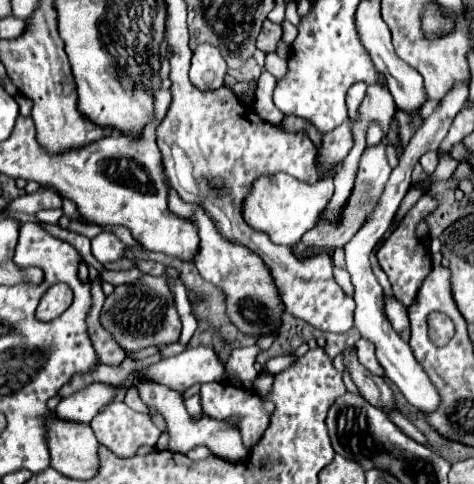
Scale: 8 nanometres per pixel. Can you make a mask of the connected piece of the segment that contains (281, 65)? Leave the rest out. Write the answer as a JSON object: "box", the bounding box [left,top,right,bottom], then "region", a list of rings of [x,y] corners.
{"box":[263,52,287,78],"region":[[[269,52],[267,56],[265,56],[265,66],[263,66],[267,72],[271,72],[275,78],[283,78],[283,74],[285,74],[285,70],[287,70],[287,60],[283,60],[283,58],[279,58],[277,54],[273,54],[273,52]]]}

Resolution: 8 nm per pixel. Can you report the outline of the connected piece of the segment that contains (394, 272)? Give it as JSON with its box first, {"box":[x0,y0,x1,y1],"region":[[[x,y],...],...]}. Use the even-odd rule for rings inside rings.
{"box":[377,196,437,306],"region":[[[423,196],[403,218],[401,226],[389,236],[389,242],[385,242],[379,252],[377,252],[377,260],[379,266],[383,268],[383,272],[389,276],[391,288],[393,288],[393,296],[397,300],[401,300],[405,306],[415,302],[415,294],[423,282],[423,278],[427,276],[427,272],[431,270],[431,258],[427,254],[427,250],[419,250],[419,240],[415,236],[415,226],[417,222],[421,222],[431,210],[435,210],[437,202],[431,196]]]}

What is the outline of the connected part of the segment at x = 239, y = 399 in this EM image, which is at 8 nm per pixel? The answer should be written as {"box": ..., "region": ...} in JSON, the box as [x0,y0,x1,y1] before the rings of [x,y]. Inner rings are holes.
{"box":[201,382,275,450],"region":[[[211,382],[211,384],[203,384],[201,386],[201,406],[203,412],[209,412],[211,418],[215,420],[229,420],[229,418],[237,418],[237,430],[243,438],[243,446],[247,450],[253,450],[253,446],[259,442],[259,438],[263,436],[263,432],[267,430],[271,412],[275,410],[275,404],[271,404],[269,400],[263,400],[257,392],[247,390],[247,388],[239,388],[231,382]]]}

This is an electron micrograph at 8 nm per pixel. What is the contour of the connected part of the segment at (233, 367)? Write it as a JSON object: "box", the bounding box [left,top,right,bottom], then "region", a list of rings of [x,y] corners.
{"box":[225,346,259,388],"region":[[[257,346],[233,350],[233,354],[231,354],[231,358],[227,360],[227,366],[225,366],[226,380],[237,378],[237,380],[243,380],[247,388],[253,388],[253,380],[257,376],[257,370],[253,368],[255,358],[257,358],[257,350],[259,350]]]}

